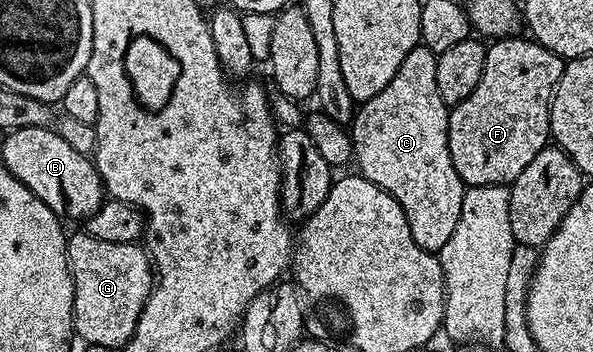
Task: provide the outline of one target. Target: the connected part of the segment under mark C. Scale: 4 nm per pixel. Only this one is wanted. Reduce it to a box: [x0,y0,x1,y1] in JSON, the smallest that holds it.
[350,44,465,252]

